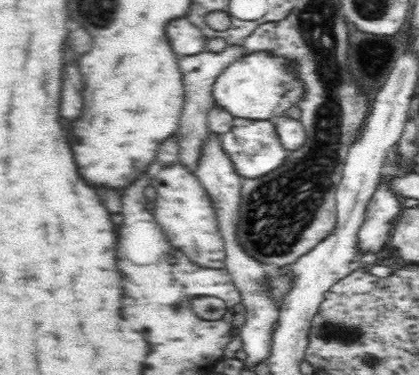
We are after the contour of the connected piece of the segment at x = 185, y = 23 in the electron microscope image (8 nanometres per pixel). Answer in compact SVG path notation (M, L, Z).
M185 17L168 23L166 35L176 56L193 56L207 50L208 40L200 28Z

